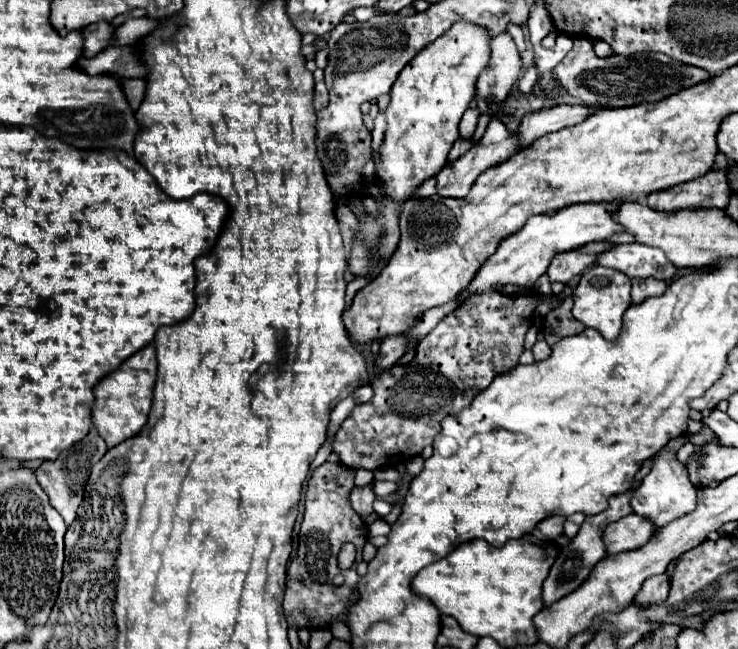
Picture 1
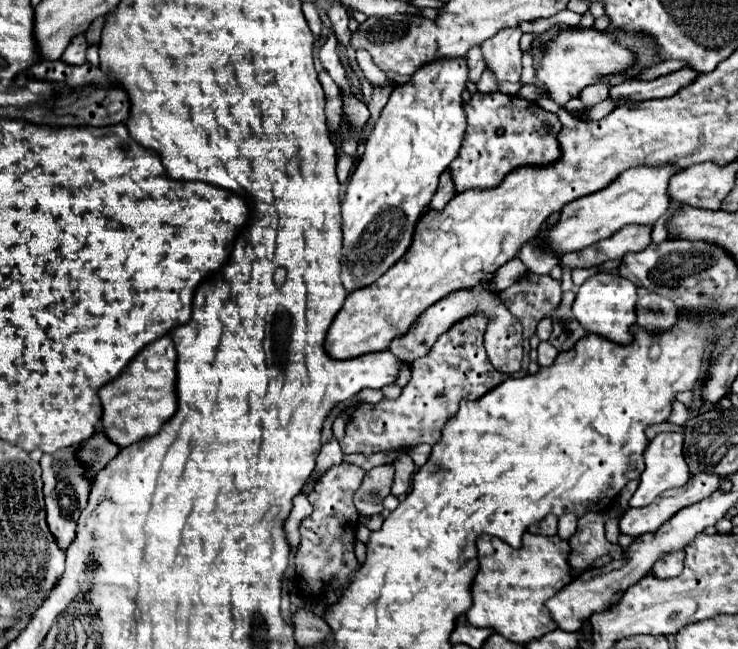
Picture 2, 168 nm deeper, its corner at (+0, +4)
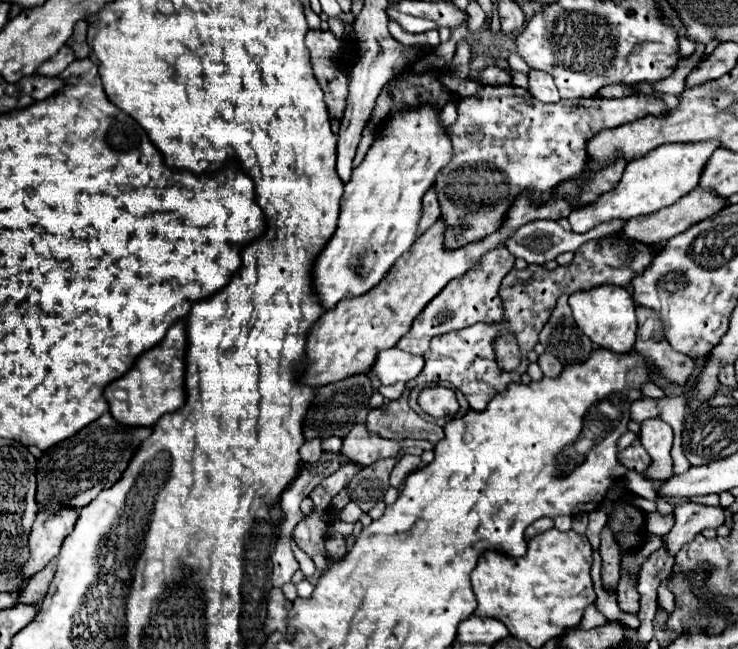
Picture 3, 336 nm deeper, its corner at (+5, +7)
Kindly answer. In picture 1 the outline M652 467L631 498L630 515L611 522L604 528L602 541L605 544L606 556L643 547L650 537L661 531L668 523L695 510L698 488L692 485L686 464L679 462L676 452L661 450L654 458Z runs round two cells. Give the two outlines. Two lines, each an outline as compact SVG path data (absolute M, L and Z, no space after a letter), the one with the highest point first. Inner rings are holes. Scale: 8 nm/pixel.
M661 450L654 458L652 467L651 472L641 481L632 496L631 508L636 515L649 520L654 526L653 532L656 534L668 523L695 510L698 488L692 485L686 464L679 462L676 452Z
M631 512L627 517L611 522L602 533L606 556L617 555L643 547L654 536L654 526L644 517Z

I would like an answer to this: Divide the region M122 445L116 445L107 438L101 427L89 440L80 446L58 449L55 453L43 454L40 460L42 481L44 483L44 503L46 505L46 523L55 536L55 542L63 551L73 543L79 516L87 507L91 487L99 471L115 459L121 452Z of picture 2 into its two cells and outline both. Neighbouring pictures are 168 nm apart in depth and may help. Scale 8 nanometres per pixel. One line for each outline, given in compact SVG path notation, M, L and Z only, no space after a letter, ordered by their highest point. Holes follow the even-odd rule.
M101 427L89 440L76 448L76 459L84 468L86 479L93 484L96 475L121 452L122 445L116 445L107 438Z
M76 446L58 449L55 453L43 454L40 460L42 481L44 483L44 503L46 505L46 523L55 536L55 542L63 551L73 543L79 516L87 507L92 484L86 479L83 466L76 459Z

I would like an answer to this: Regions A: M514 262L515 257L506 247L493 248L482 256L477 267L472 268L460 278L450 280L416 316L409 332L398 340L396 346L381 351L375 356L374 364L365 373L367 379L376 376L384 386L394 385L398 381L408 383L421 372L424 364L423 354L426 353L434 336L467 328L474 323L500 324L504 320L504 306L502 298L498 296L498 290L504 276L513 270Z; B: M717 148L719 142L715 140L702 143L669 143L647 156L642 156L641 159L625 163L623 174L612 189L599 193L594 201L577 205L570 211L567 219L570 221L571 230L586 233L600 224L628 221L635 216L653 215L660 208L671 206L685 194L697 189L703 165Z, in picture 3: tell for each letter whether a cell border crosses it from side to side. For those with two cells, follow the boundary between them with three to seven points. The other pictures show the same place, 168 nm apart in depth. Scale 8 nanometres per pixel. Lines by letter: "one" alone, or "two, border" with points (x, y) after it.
A: two, border (394, 347), (408, 352), (422, 356)
B: one

